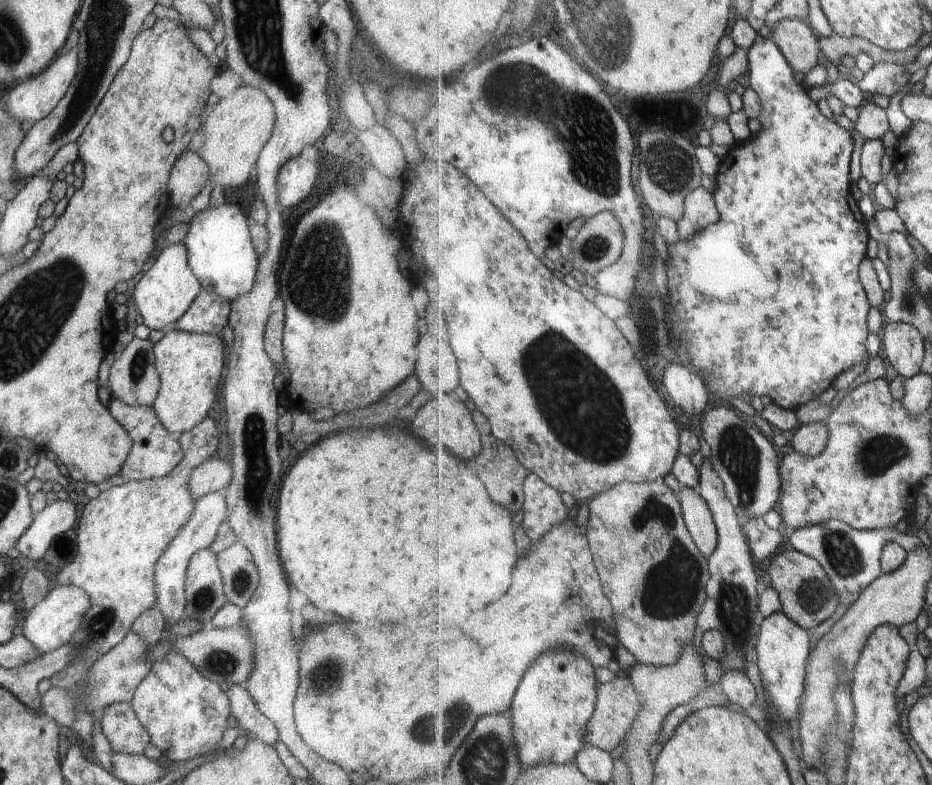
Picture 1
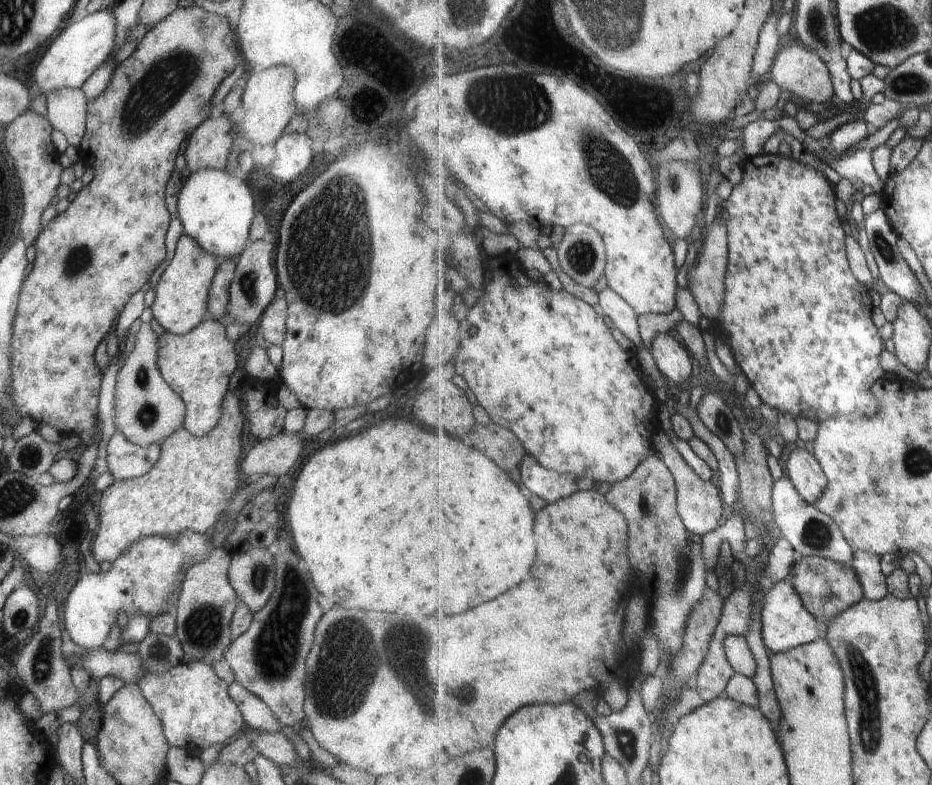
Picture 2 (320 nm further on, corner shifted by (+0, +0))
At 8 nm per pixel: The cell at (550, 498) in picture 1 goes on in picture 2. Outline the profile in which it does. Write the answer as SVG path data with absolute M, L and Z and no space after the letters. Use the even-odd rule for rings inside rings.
M529 452L524 456L519 468L520 480L524 486L549 504L559 502L561 498L567 498L579 491L575 476L562 475L544 467Z

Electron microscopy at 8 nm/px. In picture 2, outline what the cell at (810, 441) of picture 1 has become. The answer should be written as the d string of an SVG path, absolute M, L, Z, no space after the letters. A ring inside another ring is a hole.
M801 444L789 454L786 464L788 477L799 494L813 505L822 497L828 485L828 478L815 454L807 452Z

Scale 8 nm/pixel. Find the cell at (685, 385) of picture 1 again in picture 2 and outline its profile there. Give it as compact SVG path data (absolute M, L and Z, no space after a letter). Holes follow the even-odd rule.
M669 333L655 336L652 342L652 356L661 374L666 379L685 384L693 372L692 353L687 352L683 344L679 344Z

